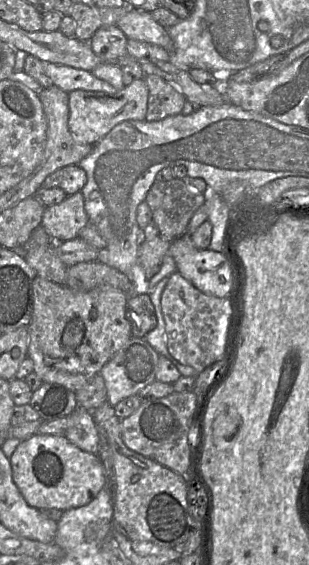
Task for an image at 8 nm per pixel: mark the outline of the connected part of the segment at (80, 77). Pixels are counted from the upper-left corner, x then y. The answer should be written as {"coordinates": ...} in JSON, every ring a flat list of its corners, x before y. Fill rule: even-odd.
{"coordinates":[[44,63,44,72,53,85,70,93,73,90,102,91,114,94,118,90,105,80,97,78,91,71,66,65]]}

